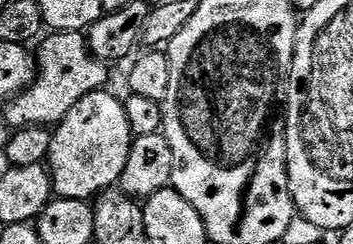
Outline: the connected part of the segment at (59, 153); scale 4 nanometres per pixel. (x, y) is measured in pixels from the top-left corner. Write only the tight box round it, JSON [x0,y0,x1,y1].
[47,88,133,199]

